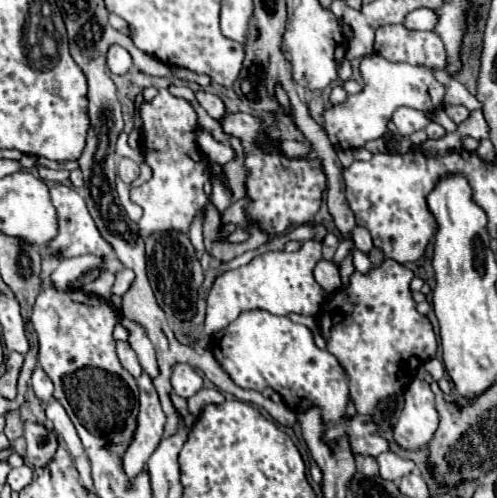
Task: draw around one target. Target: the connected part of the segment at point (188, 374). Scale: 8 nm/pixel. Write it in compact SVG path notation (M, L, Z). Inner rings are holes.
M176 365L172 373L172 391L184 399L202 389L202 377L190 365Z

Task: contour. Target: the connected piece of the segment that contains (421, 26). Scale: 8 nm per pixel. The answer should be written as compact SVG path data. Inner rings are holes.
M420 7L420 9L414 9L412 13L408 13L408 17L404 19L402 25L404 25L406 29L432 31L434 25L436 25L436 21L438 21L438 17L436 17L436 13L434 13L432 9L424 9L424 7Z

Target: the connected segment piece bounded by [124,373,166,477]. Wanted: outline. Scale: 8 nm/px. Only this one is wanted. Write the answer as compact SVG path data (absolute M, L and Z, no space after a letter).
M142 373L138 377L138 387L140 387L138 427L124 455L124 471L128 477L134 477L144 469L148 457L152 455L152 449L156 449L156 445L162 441L164 423L166 423L166 415L162 411L158 393L148 373Z

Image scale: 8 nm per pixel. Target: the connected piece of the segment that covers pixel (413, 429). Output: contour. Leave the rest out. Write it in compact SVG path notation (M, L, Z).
M414 378L404 392L404 409L394 425L394 439L404 449L426 445L438 429L440 417L434 407L434 393L426 381Z

